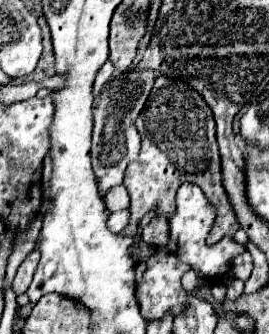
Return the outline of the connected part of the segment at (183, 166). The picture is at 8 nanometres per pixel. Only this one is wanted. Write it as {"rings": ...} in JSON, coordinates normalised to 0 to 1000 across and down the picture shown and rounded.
{"rings":[[[595,225],[565,260],[565,278],[528,338],[506,356],[506,380],[528,410],[528,446],[513,476],[491,482],[468,506],[461,560],[483,578],[483,662],[461,692],[446,692],[446,704],[498,710],[513,698],[520,650],[558,632],[572,632],[580,644],[617,644],[632,656],[654,626],[662,560],[706,542],[758,566],[758,584],[803,626],[803,662],[773,698],[766,734],[796,734],[840,704],[870,710],[892,674],[825,560],[796,350],[766,302],[684,243]]]}

